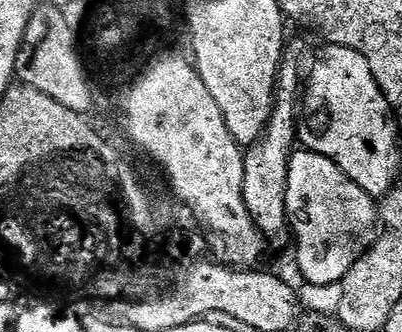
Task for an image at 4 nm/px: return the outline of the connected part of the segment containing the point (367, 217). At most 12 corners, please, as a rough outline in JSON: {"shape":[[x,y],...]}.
{"shape":[[296,149],[285,208],[305,283],[342,283],[377,234],[377,202]]}

